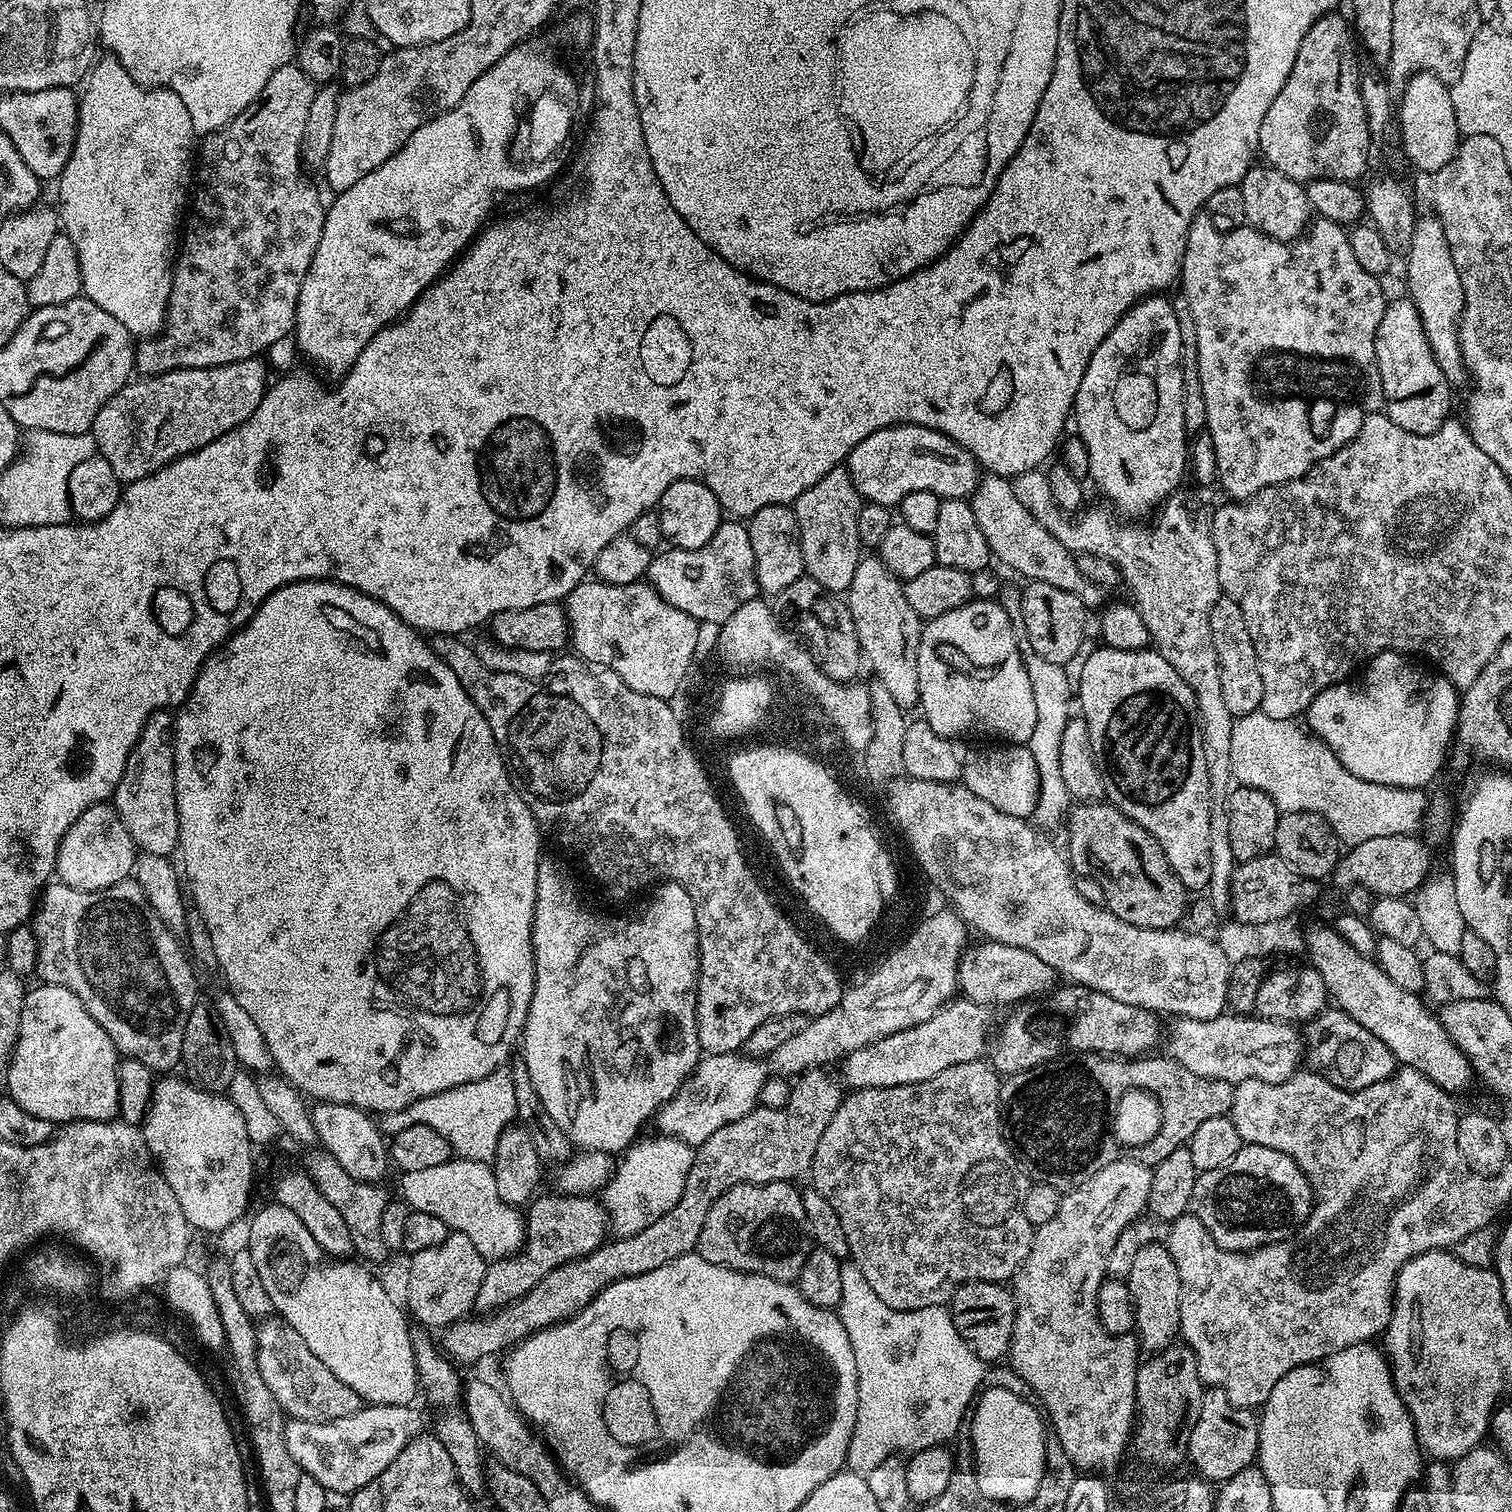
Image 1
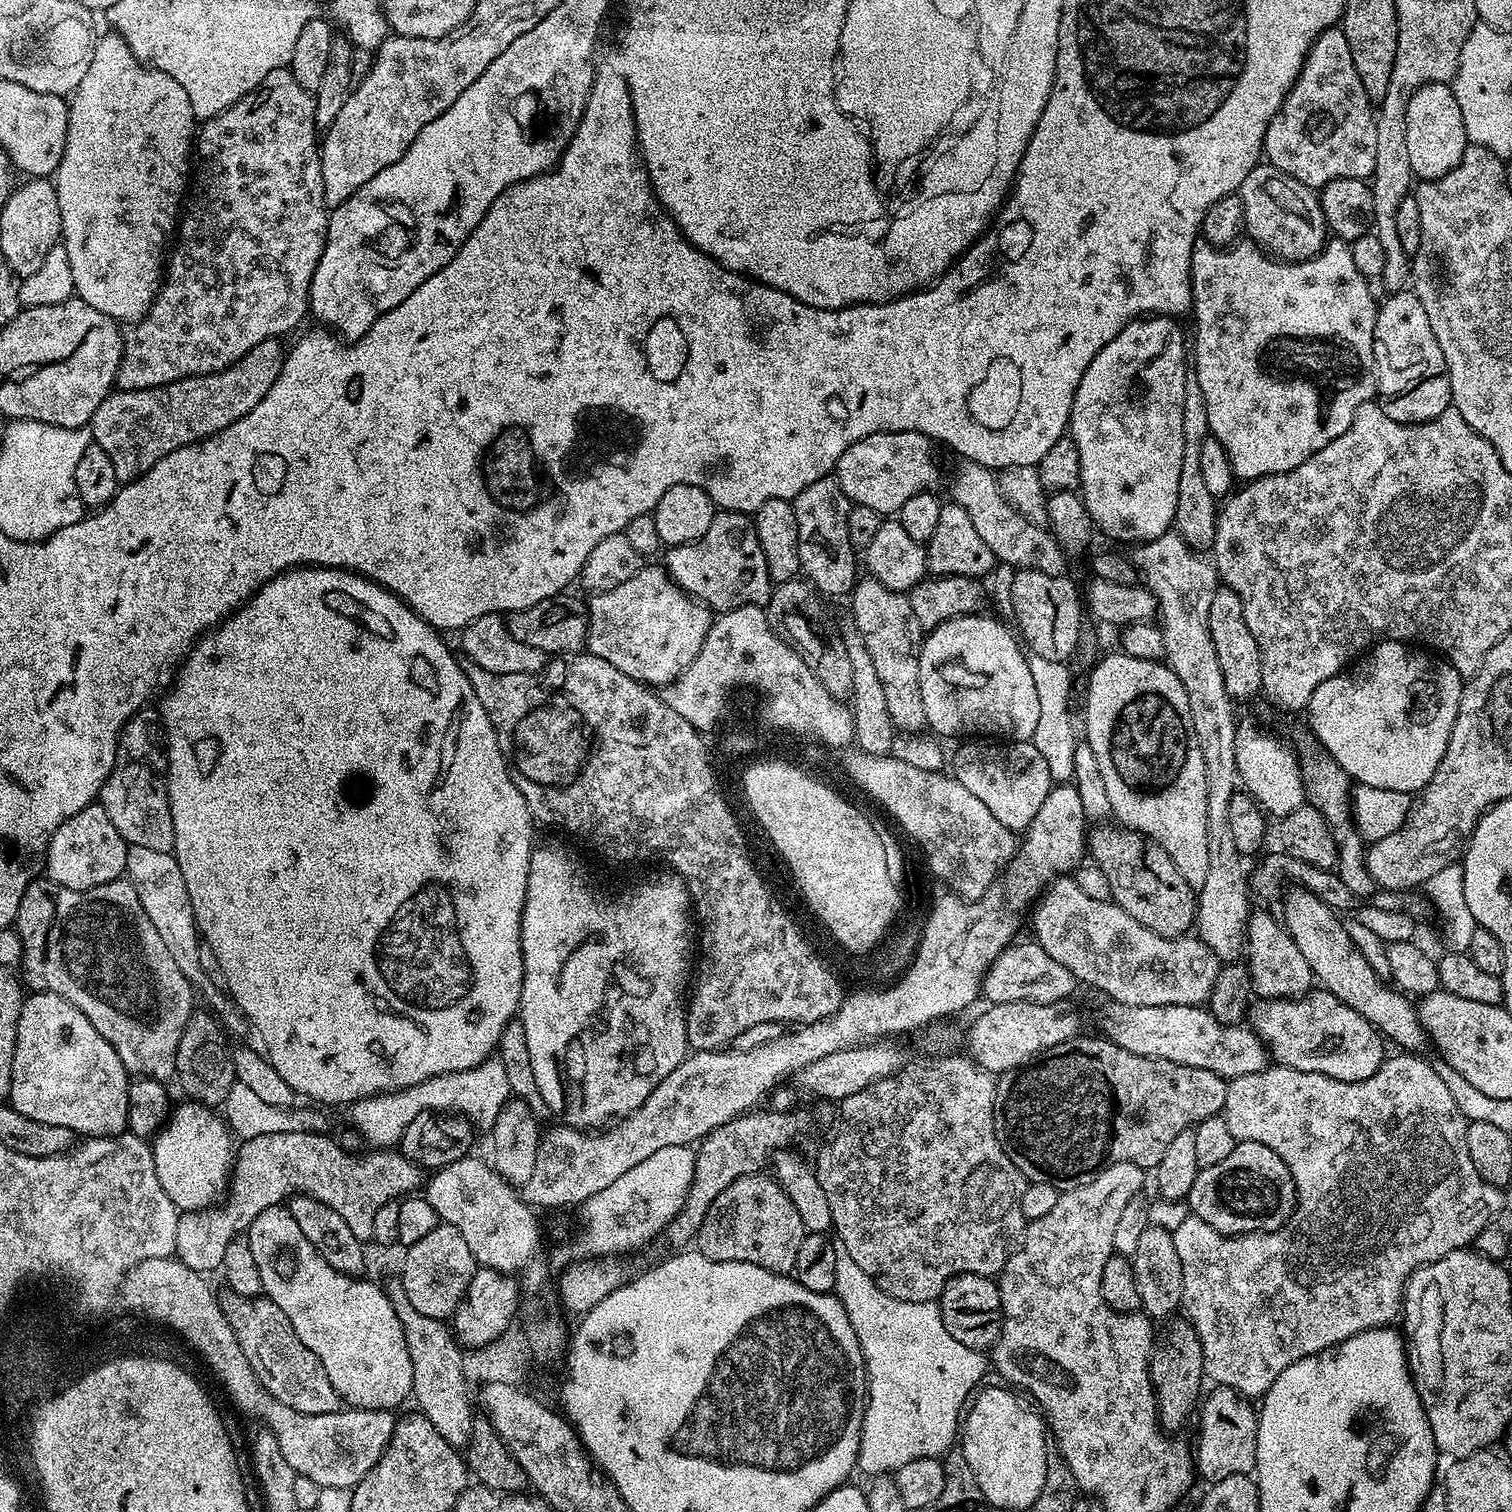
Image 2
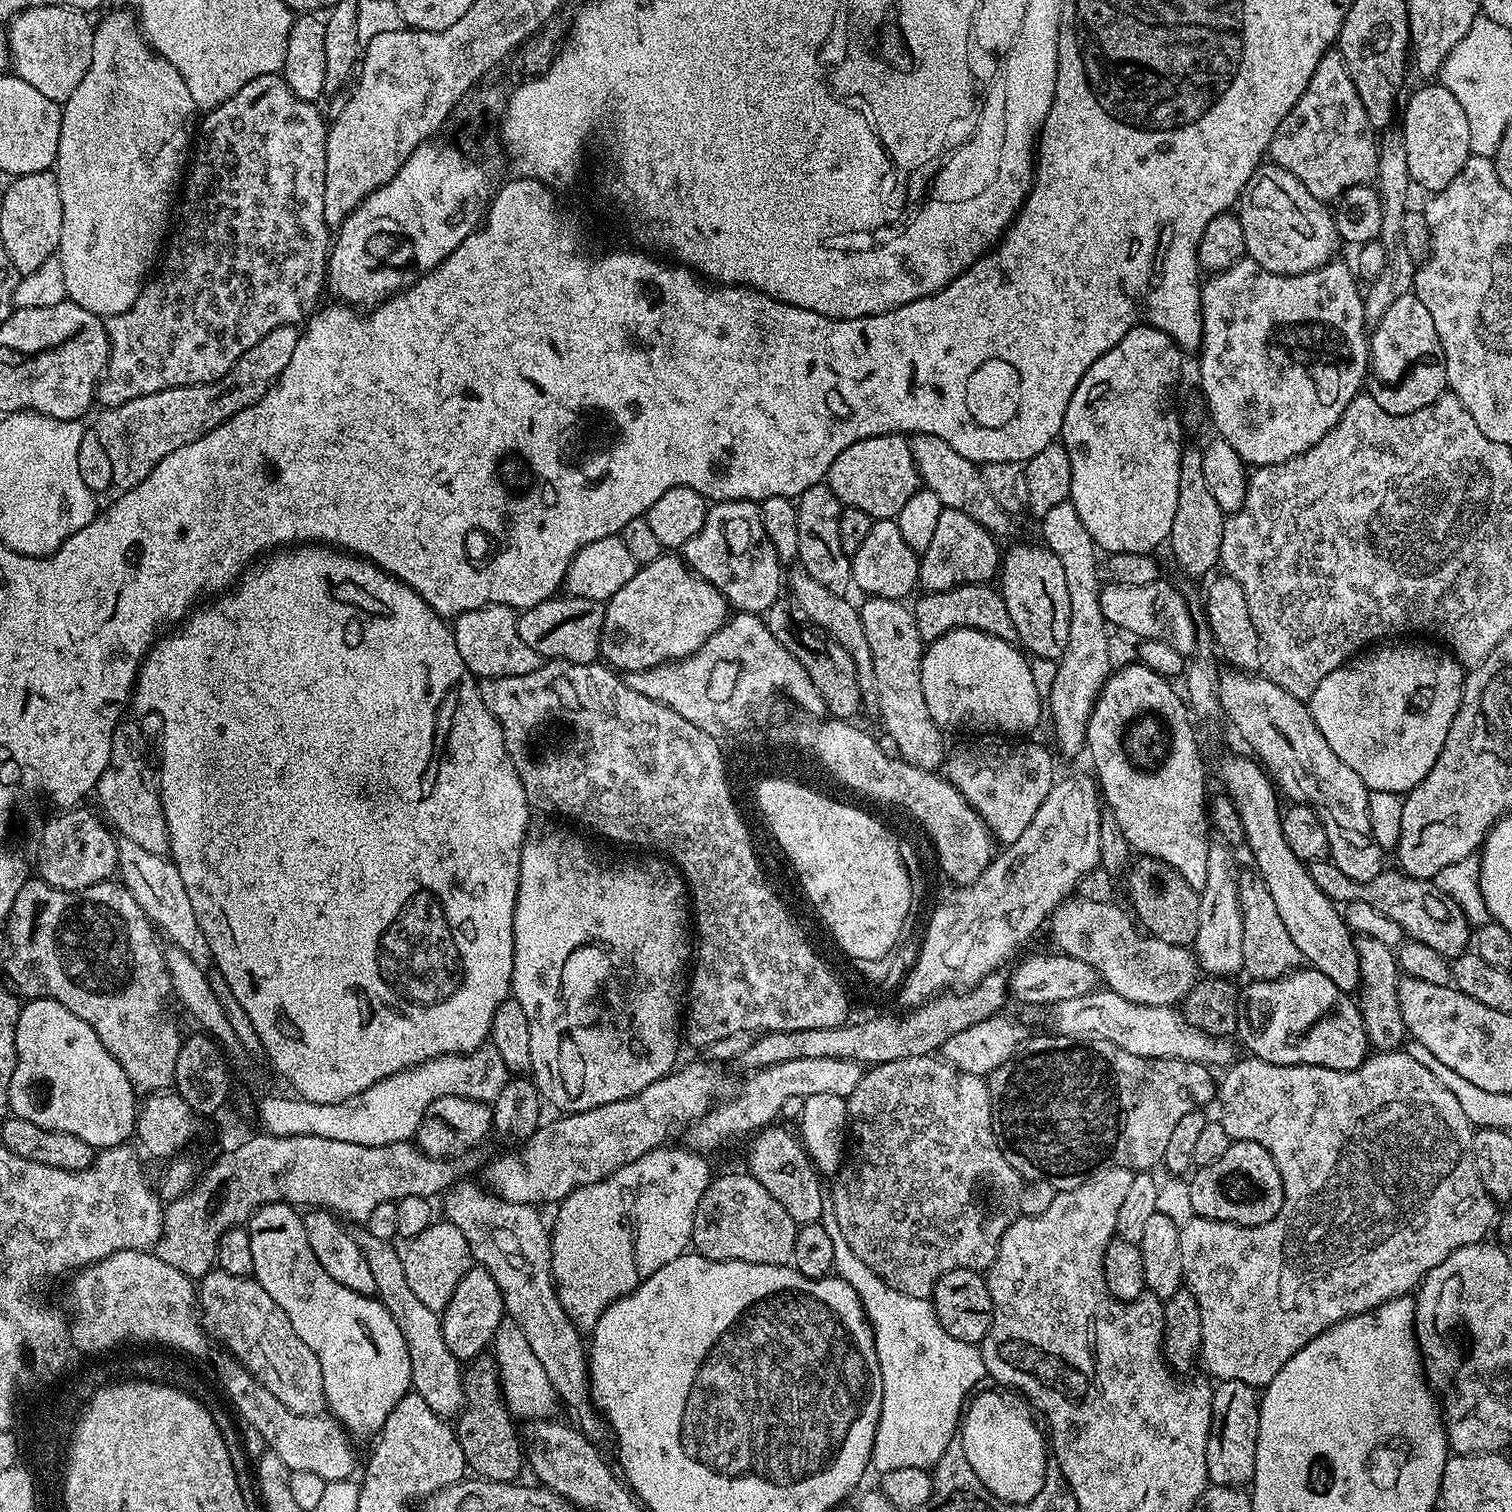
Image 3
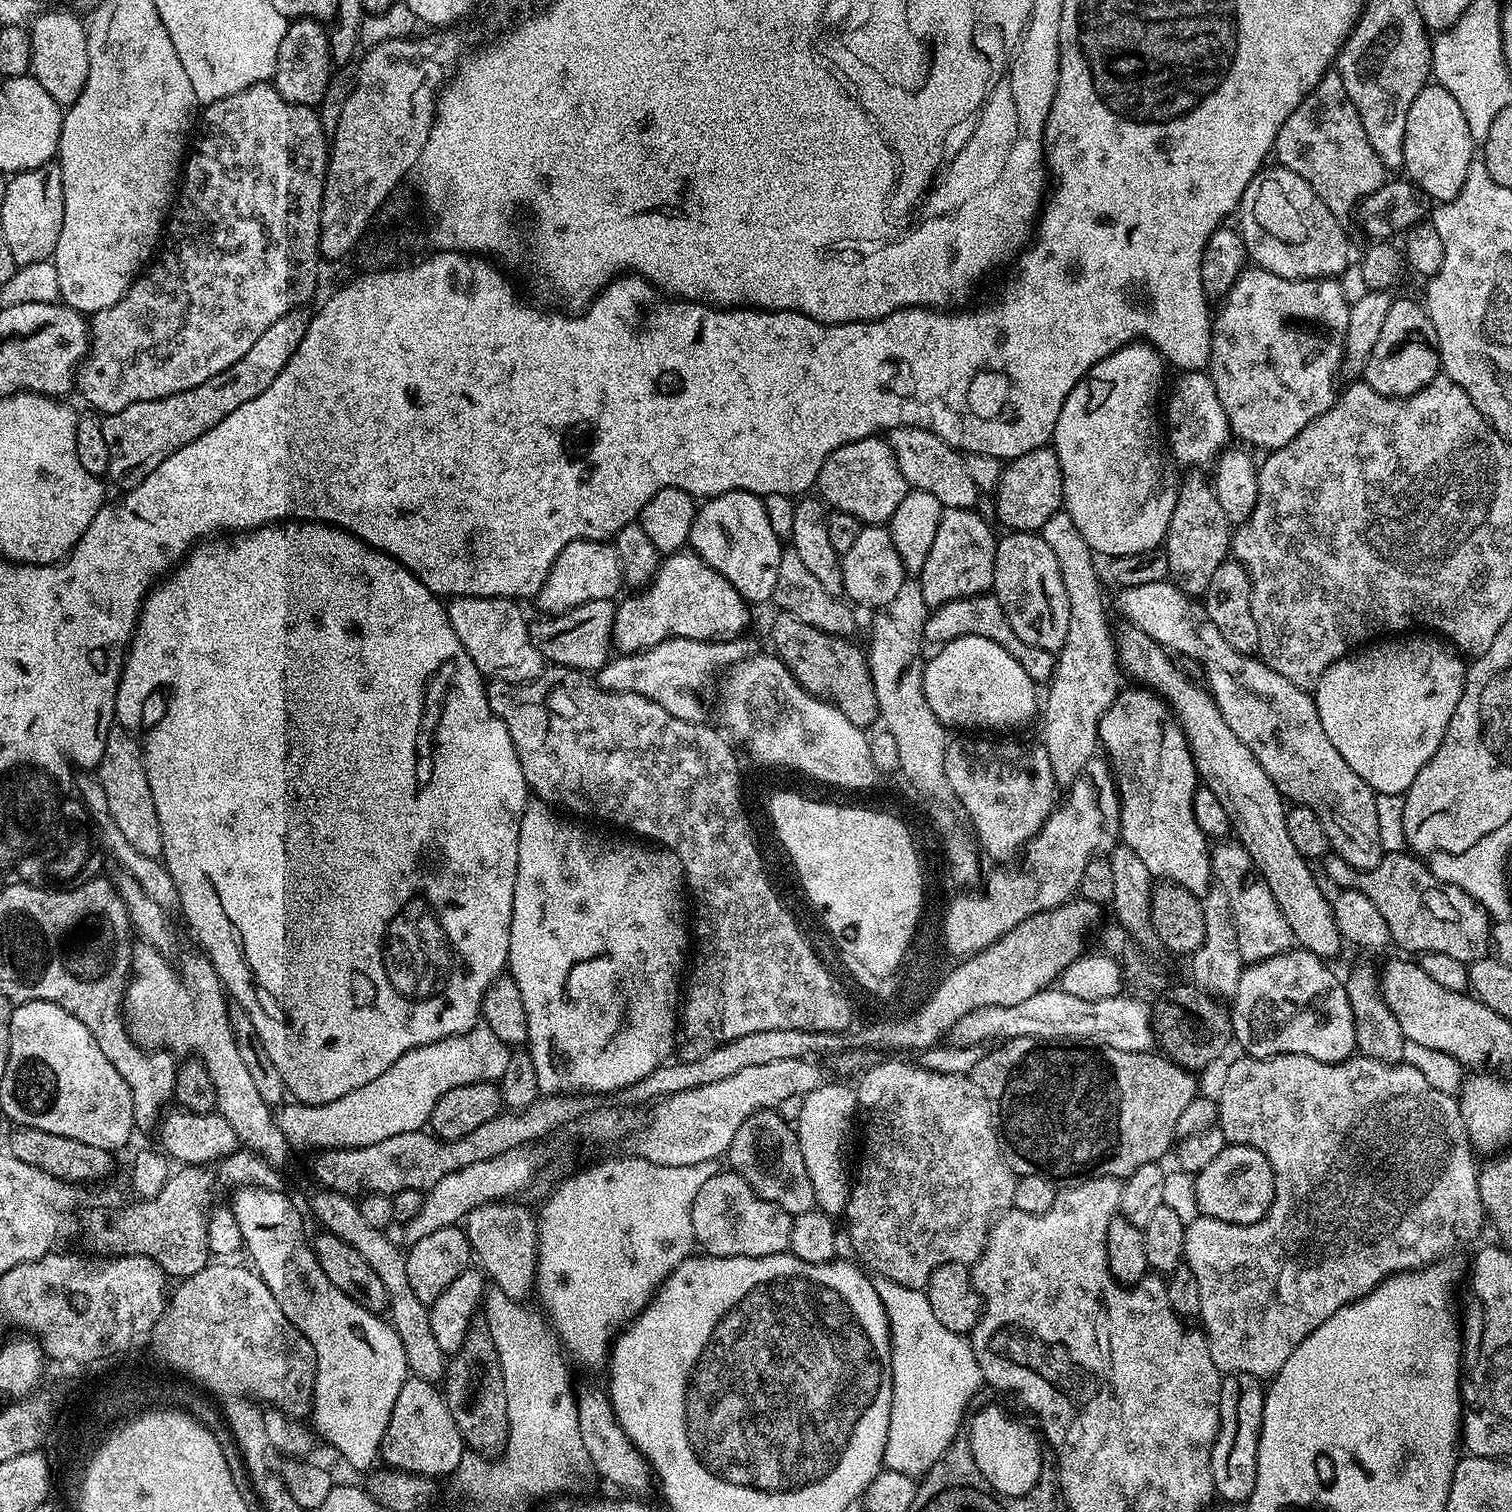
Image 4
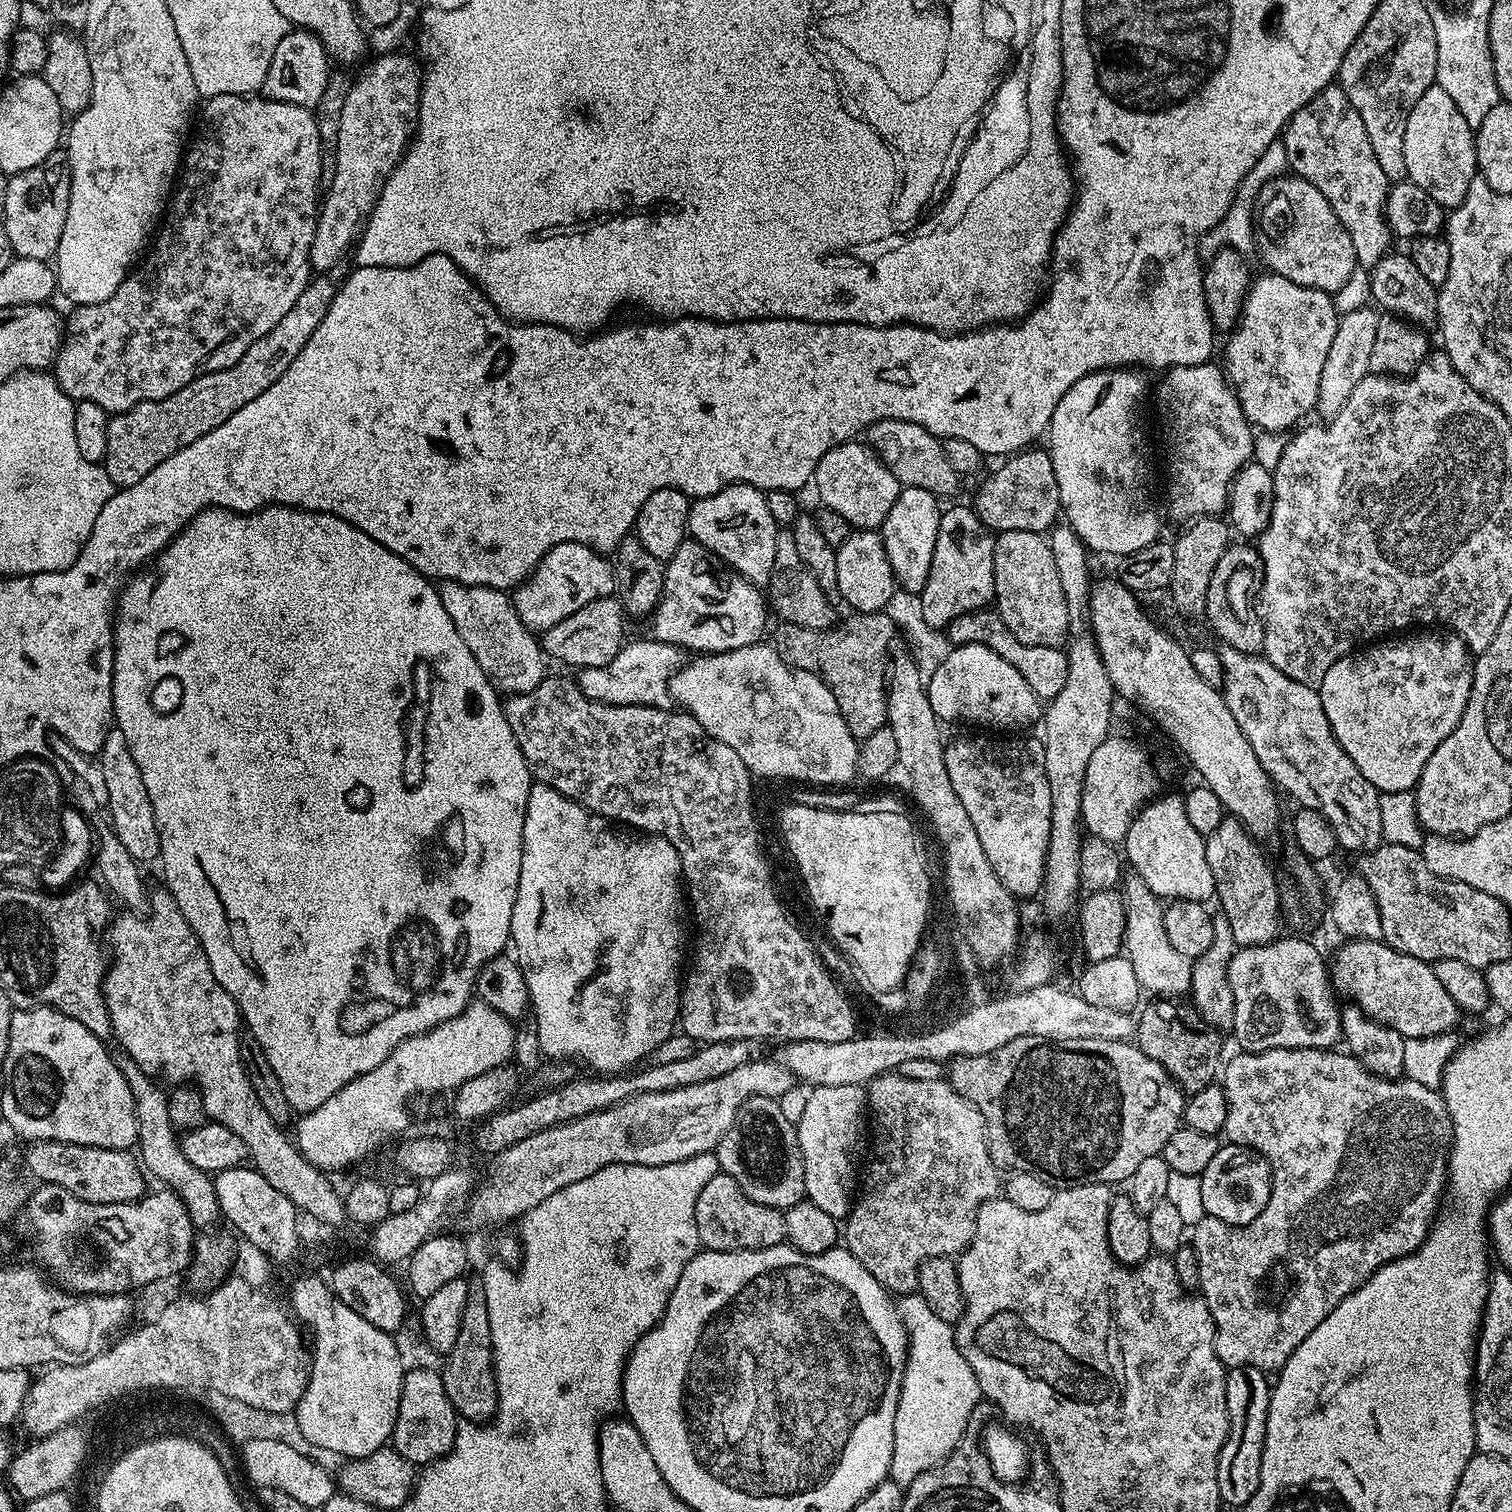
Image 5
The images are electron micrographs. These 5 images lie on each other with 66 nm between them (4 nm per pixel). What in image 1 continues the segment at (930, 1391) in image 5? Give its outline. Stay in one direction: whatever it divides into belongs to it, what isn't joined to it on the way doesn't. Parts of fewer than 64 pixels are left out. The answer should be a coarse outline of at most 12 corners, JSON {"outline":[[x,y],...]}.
{"outline":[[944,1306],[856,1320],[846,1468],[947,1445],[986,1364]]}

